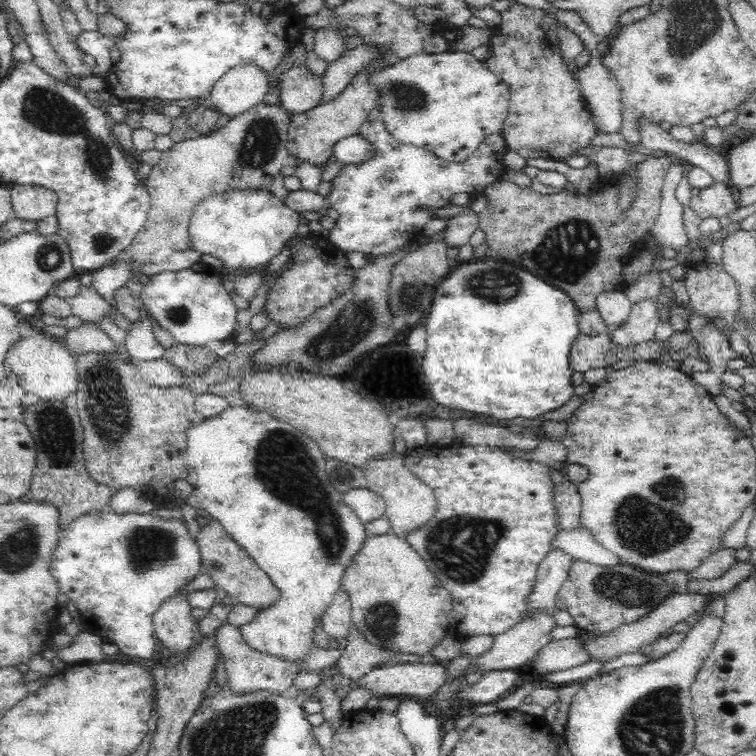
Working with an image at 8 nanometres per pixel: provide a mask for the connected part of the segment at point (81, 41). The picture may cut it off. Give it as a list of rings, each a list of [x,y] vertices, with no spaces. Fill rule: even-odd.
[[[83,31],[77,36],[76,46],[86,54],[92,54],[96,59],[96,65],[89,68],[86,75],[100,76],[106,74],[113,65],[110,49],[116,48],[115,36],[102,35],[100,32]]]

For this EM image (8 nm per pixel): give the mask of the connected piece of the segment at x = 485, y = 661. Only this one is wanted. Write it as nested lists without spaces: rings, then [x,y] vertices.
[[[538,611],[527,619],[519,620],[512,628],[494,637],[494,645],[490,650],[476,656],[476,662],[470,664],[473,668],[481,668],[482,674],[490,671],[518,669],[529,663],[538,650],[551,642],[552,628],[556,626],[554,615]]]

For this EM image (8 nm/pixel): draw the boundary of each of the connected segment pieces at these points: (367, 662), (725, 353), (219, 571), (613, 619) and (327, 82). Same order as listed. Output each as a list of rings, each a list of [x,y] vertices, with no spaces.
[[[356,627],[348,633],[348,646],[341,652],[339,660],[335,663],[342,675],[351,681],[362,678],[376,667],[388,664],[394,652],[373,646]]]
[[[688,311],[687,314],[689,317],[687,332],[698,344],[699,352],[710,360],[710,371],[692,374],[690,377],[712,397],[724,395],[721,390],[722,376],[726,374],[729,360],[740,355],[730,347],[728,339],[706,315],[696,315],[694,311]]]
[[[208,516],[208,519],[196,537],[200,547],[202,571],[209,574],[215,587],[223,588],[234,602],[253,606],[256,610],[272,606],[280,596],[272,578],[268,577],[268,573],[224,530],[222,523],[214,517]]]
[[[575,560],[558,591],[555,607],[568,611],[578,629],[588,633],[606,633],[646,616],[676,590],[660,574],[651,574],[622,562],[605,567]]]
[[[358,46],[346,51],[340,58],[328,63],[323,74],[323,95],[321,103],[330,102],[336,98],[341,90],[352,80],[353,76],[358,74],[364,66],[368,66],[372,59],[377,57],[377,52],[371,48]]]

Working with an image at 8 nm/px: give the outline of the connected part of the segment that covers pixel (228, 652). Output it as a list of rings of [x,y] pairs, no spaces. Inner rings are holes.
[[[222,624],[218,628],[217,646],[224,658],[224,668],[227,674],[227,685],[233,696],[250,694],[256,690],[268,690],[273,693],[287,695],[293,687],[292,680],[299,673],[296,663],[286,659],[258,652],[250,647],[241,636],[240,627]]]

